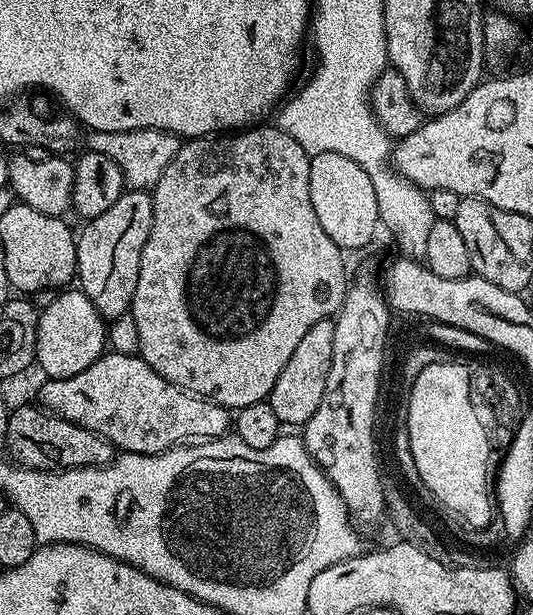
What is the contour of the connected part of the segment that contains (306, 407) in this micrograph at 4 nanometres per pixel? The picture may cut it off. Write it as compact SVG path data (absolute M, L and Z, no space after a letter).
M332 319L320 320L303 334L299 346L295 346L295 354L287 358L287 366L283 366L283 374L275 378L275 386L267 397L271 410L275 410L275 418L279 418L282 426L305 425L319 410L319 402L323 402L323 394L327 390L327 374L331 370L331 358L335 346L335 323Z

